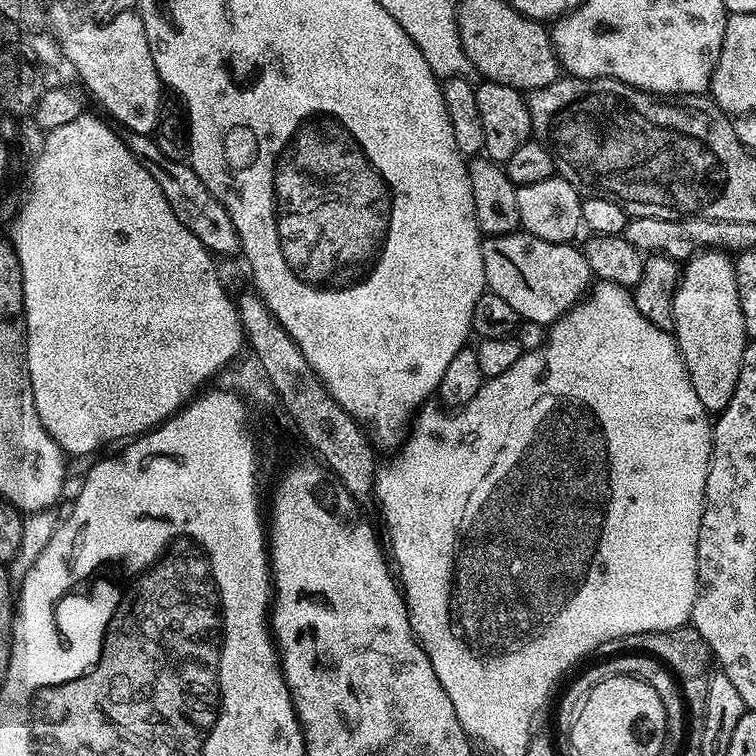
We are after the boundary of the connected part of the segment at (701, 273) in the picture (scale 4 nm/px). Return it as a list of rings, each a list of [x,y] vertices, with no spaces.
[[[704,250],[693,255],[692,259],[683,265],[672,299],[671,327],[674,329],[676,345],[680,348],[686,370],[690,374],[690,386],[694,386],[696,400],[702,402],[705,413],[724,412],[726,406],[730,406],[730,398],[734,398],[744,351],[750,339],[742,318],[742,306],[738,302],[736,266],[731,255],[720,250]]]

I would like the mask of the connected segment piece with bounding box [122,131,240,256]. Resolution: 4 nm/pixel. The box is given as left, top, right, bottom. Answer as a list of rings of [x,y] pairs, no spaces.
[[[125,131],[122,137],[130,154],[139,158],[150,173],[150,178],[154,178],[162,194],[166,194],[166,202],[170,202],[174,218],[178,218],[178,222],[182,222],[182,226],[186,226],[186,230],[190,230],[190,234],[194,234],[194,238],[198,238],[198,242],[202,242],[202,246],[206,246],[209,252],[218,256],[237,255],[240,252],[240,239],[234,230],[234,224],[230,222],[230,216],[226,214],[222,202],[218,202],[218,198],[214,198],[214,194],[210,194],[206,186],[202,186],[202,178],[198,178],[191,163],[174,162],[174,158],[166,158],[166,154],[158,150],[151,135],[143,136],[137,132]]]

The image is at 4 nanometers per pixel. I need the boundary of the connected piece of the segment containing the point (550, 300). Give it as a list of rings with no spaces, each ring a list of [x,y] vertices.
[[[523,230],[488,236],[482,243],[482,266],[487,291],[498,294],[519,314],[521,321],[551,326],[564,316],[589,291],[594,277],[583,251],[575,243],[546,242]]]

